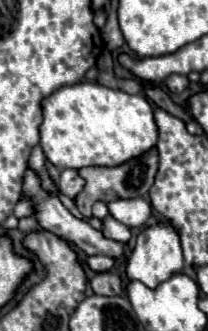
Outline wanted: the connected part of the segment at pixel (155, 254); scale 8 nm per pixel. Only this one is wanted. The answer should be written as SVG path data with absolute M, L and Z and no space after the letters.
M162 220L154 226L148 226L146 230L142 230L138 234L136 248L132 250L126 272L128 272L130 280L140 280L148 288L156 288L158 284L162 284L162 280L168 280L170 276L178 274L182 270L182 266L184 266L184 258L182 258L182 250L180 250L180 236L170 222Z

